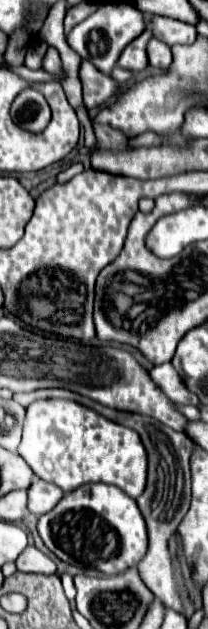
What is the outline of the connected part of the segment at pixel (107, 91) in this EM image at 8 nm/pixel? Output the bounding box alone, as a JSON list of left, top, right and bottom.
[79,60,119,110]

